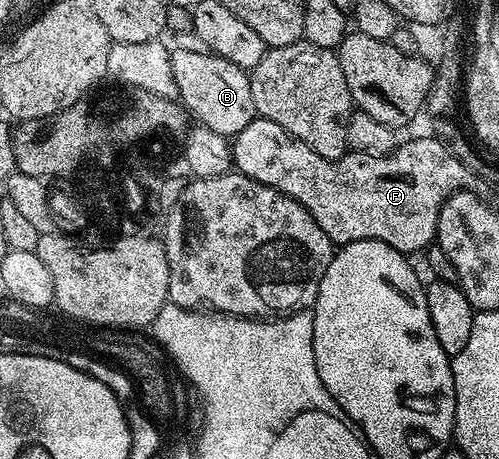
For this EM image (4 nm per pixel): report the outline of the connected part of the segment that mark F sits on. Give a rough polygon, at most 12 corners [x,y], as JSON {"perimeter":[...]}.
{"perimeter":[[254,118],[239,174],[298,201],[334,245],[435,240],[474,175],[439,138],[327,159]]}

